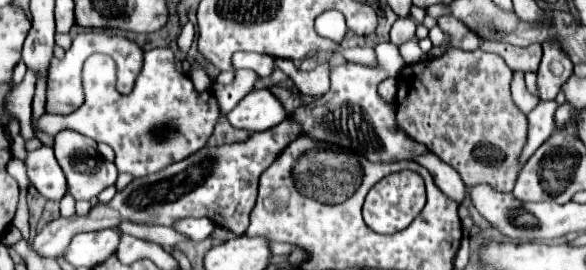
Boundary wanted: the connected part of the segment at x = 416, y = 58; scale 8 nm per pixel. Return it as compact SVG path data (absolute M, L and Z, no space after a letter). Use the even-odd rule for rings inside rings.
M412 39L410 43L400 45L400 55L402 55L407 65L418 63L428 58L427 54L422 53L422 49L418 47L418 39Z

